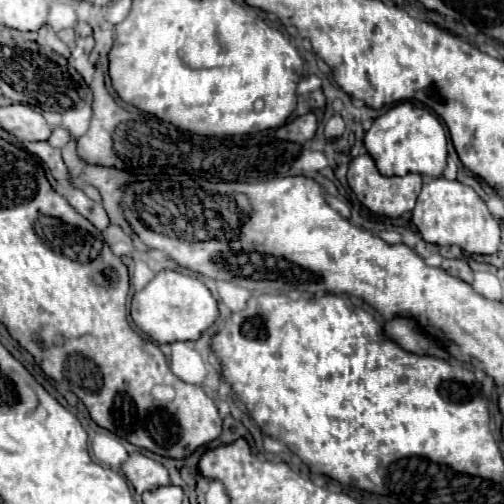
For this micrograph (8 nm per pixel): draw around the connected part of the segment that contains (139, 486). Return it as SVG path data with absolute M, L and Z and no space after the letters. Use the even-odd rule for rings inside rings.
M141 453L129 455L129 459L123 463L121 471L129 479L129 483L135 487L137 493L143 493L147 489L165 487L171 483L167 469L159 461L149 459Z

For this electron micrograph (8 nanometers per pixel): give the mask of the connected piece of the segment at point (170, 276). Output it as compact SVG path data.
M165 269L157 273L155 279L143 291L133 295L131 317L135 325L153 341L167 345L175 341L197 341L201 333L217 321L219 307L217 299L211 295L203 281L191 275Z

